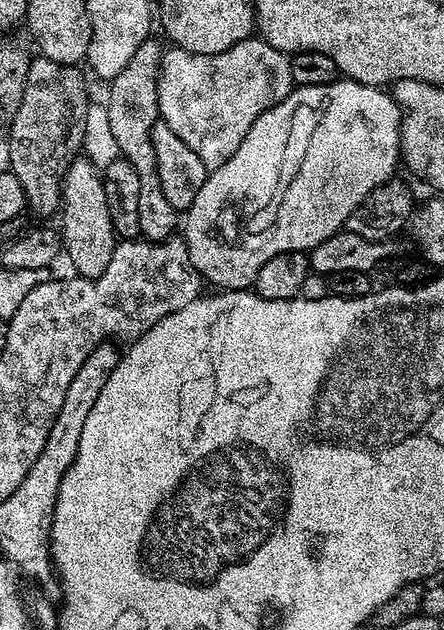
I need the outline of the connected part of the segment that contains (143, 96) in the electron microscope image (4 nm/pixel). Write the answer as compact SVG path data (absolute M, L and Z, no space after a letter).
M150 37L135 49L131 61L127 61L127 66L123 73L119 73L108 84L109 104L105 107L105 123L109 126L109 135L113 138L113 143L118 147L123 158L135 168L135 173L139 176L139 229L140 238L148 239L151 243L162 243L165 239L174 238L179 231L179 212L176 211L167 201L163 193L163 184L159 181L159 165L155 159L155 145L151 145L151 129L159 122L157 113L157 82L161 72L161 57L163 47L155 41L156 38Z

